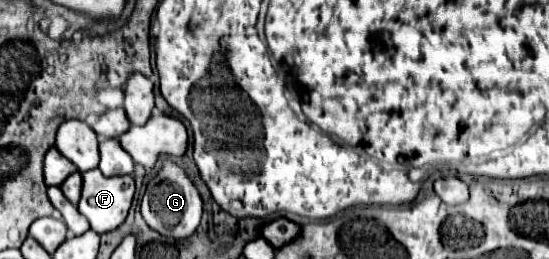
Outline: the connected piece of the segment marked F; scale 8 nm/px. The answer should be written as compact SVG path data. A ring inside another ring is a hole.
M98 169L82 173L82 197L78 203L78 211L90 221L92 231L96 233L108 233L114 231L120 223L124 223L128 209L132 205L134 197L134 179L130 175L116 175L116 177L104 177Z

